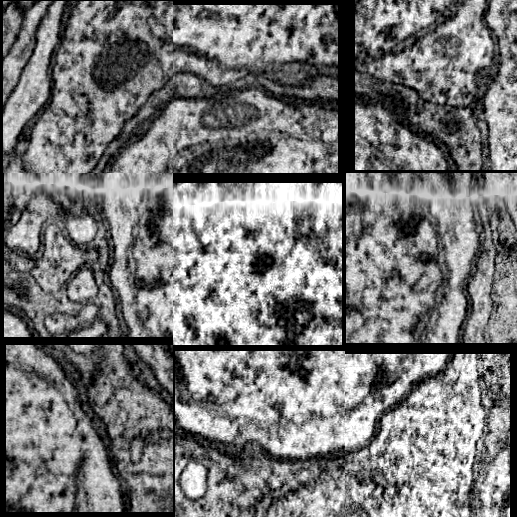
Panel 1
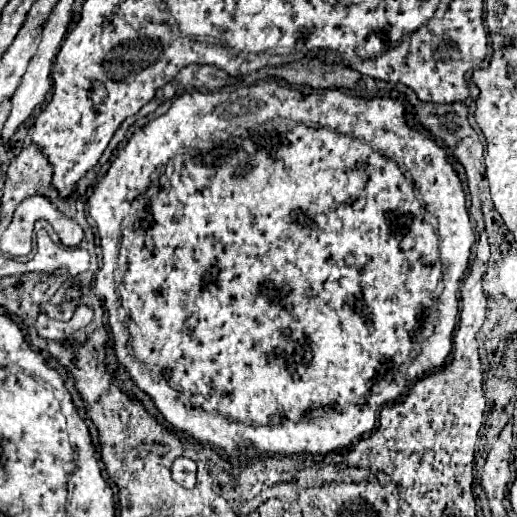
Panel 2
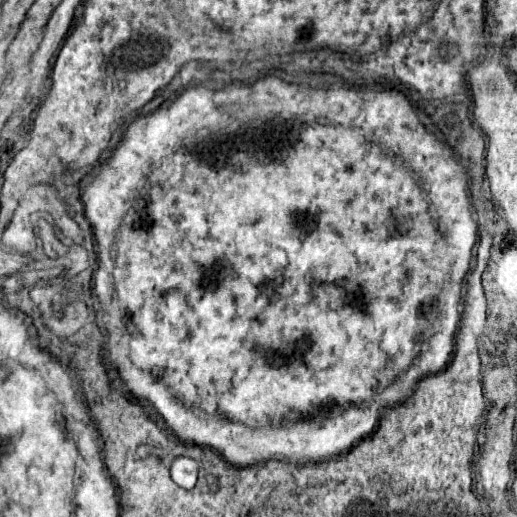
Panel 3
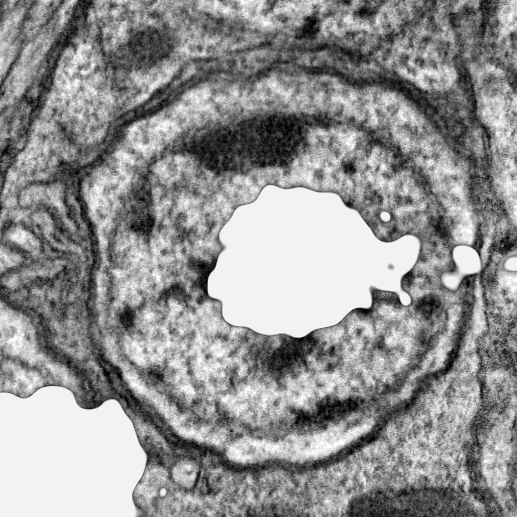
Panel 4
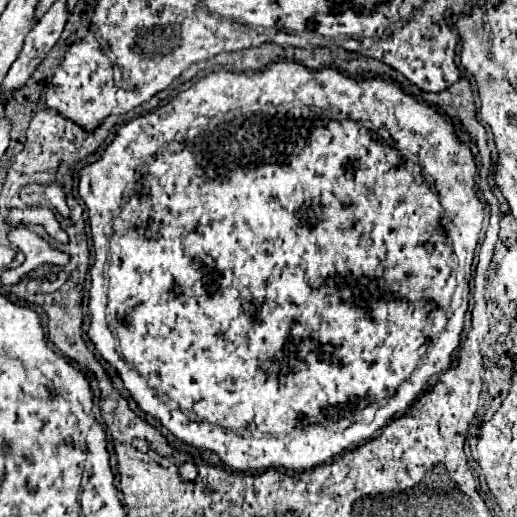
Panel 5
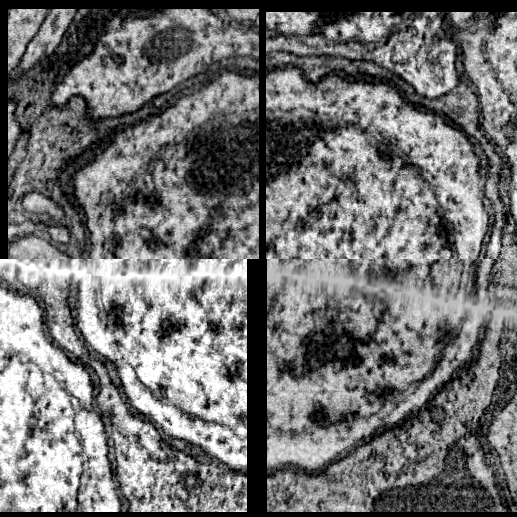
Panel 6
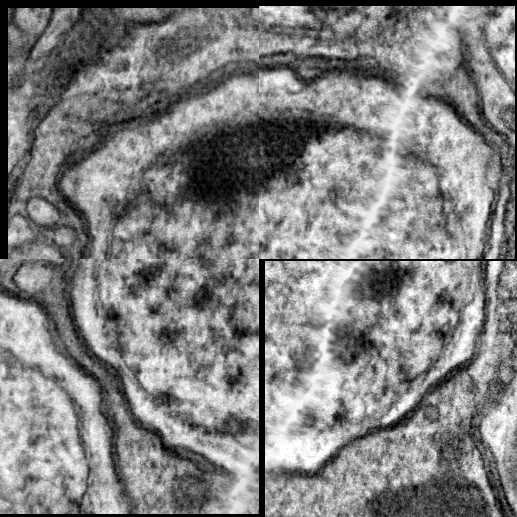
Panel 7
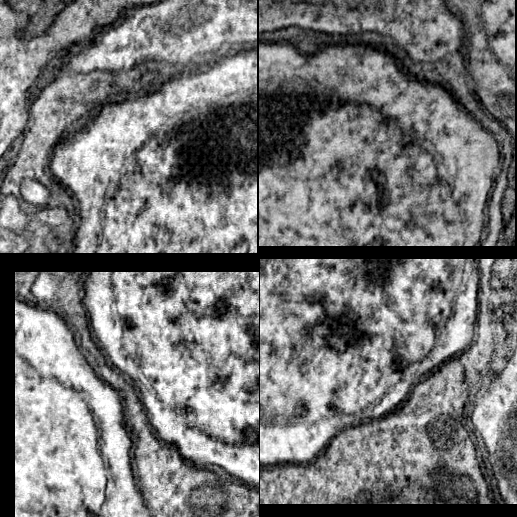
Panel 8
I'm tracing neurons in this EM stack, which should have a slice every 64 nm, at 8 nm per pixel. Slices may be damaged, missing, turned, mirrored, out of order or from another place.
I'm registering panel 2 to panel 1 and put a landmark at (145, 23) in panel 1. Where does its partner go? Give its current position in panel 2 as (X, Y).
(149, 22)

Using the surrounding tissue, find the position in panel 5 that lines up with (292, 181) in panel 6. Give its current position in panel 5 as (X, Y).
(292, 171)

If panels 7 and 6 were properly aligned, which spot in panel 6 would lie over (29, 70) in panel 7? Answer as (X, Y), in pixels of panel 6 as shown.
(25, 65)

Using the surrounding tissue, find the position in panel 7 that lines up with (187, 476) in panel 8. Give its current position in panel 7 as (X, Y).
(169, 465)

